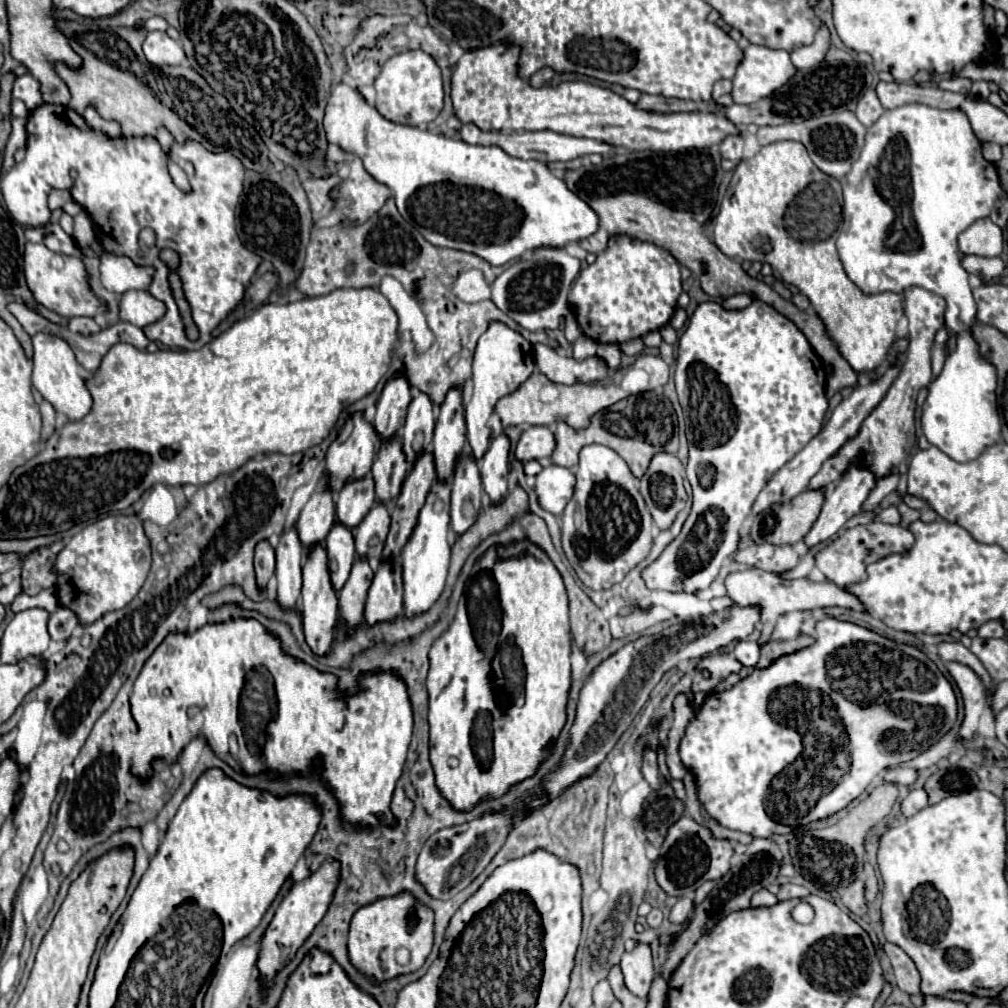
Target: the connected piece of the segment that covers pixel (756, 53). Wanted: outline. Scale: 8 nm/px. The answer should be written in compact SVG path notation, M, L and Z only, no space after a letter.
M747 46L733 76L733 102L751 104L781 88L795 74L789 54L763 46Z

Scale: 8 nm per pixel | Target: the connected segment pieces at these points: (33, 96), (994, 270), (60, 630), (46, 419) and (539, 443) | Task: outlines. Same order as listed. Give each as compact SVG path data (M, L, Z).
M25 74L25 76L19 76L15 80L15 86L13 86L13 98L19 98L25 102L25 106L33 112L35 108L39 108L41 104L45 104L43 100L43 92L41 92L41 84L37 78L33 78L31 74Z
M963 256L961 264L969 274L979 276L983 282L991 282L993 278L999 278L1005 268L1001 258L981 258L981 256Z
M61 608L53 612L49 618L49 634L53 640L65 640L73 634L77 624L79 624L79 616L71 608Z
M41 402L41 414L43 414L43 430L41 430L41 440L45 442L53 430L55 430L55 410L49 402Z
M527 426L517 442L515 458L519 462L547 458L551 456L553 448L555 448L555 438L547 426Z

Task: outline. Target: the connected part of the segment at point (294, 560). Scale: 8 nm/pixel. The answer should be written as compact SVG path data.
M295 528L285 532L275 548L277 554L277 602L281 608L293 610L301 596L301 566L303 566L303 544Z

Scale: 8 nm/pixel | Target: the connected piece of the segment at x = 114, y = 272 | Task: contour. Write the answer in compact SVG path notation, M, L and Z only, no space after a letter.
M101 254L101 282L111 292L127 292L127 290L147 290L153 282L153 268L139 266L127 256Z

